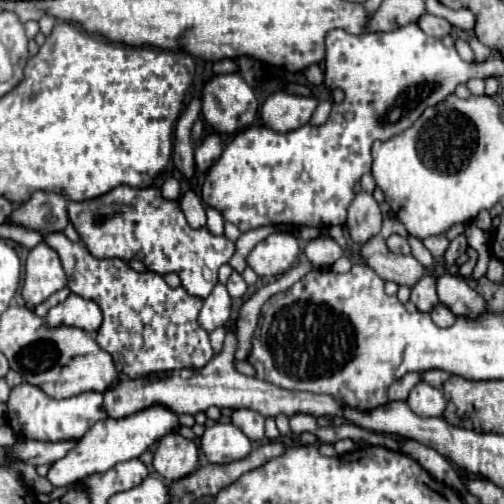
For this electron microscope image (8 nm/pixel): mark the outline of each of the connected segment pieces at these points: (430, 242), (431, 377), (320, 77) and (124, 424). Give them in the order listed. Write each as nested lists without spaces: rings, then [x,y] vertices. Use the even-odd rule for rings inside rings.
[[[434,235],[434,237],[424,239],[424,245],[428,247],[428,251],[432,253],[434,259],[442,259],[446,249],[448,249],[448,245],[450,245],[450,241],[446,239],[446,235]]]
[[[432,369],[432,371],[426,371],[424,375],[422,375],[422,379],[426,381],[426,383],[430,383],[432,387],[442,387],[444,385],[444,381],[448,379],[450,375],[446,373],[446,371],[440,371],[440,369]]]
[[[318,65],[306,67],[306,69],[304,69],[304,75],[306,75],[308,83],[312,83],[312,85],[320,85],[320,83],[324,81],[324,73],[322,73],[322,69],[320,69]]]
[[[150,405],[134,415],[128,415],[124,419],[104,419],[98,421],[94,427],[90,427],[90,431],[80,439],[78,447],[74,447],[66,459],[60,459],[58,463],[52,465],[48,479],[54,487],[68,487],[74,481],[80,481],[88,475],[94,473],[106,473],[108,469],[112,469],[116,463],[140,457],[146,449],[150,449],[150,445],[154,445],[156,441],[160,441],[164,435],[176,431],[180,427],[178,415],[164,407],[164,405]]]

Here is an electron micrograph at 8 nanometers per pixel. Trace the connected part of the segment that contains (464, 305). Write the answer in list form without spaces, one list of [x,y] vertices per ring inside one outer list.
[[[440,275],[436,279],[436,289],[440,303],[446,303],[454,315],[474,317],[486,311],[486,301],[460,275]]]

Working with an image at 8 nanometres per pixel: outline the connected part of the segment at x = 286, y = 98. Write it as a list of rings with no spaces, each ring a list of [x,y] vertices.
[[[276,91],[264,101],[260,109],[260,117],[264,125],[270,127],[272,131],[288,133],[306,125],[316,105],[318,99],[314,97],[298,97],[284,91]]]

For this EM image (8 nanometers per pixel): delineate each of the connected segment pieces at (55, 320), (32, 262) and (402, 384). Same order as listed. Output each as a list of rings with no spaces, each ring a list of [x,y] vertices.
[[[72,293],[66,301],[52,307],[48,311],[48,315],[44,317],[44,321],[50,327],[72,325],[72,327],[80,327],[80,329],[92,333],[92,331],[98,331],[102,325],[102,311],[100,311],[98,303]]]
[[[38,243],[26,259],[26,279],[22,287],[26,305],[36,307],[62,287],[66,287],[66,275],[58,253],[46,243]]]
[[[406,373],[402,379],[394,381],[388,387],[388,401],[398,401],[398,399],[408,399],[408,393],[412,387],[420,381],[420,373]]]

